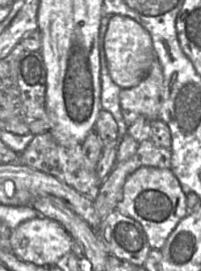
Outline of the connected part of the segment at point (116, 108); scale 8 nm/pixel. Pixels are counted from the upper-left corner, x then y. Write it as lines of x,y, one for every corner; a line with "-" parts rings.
103,16
100,21
99,29
99,57
100,57
100,80
101,80
101,96
100,103
102,109
110,112
118,124
117,146
127,133
128,125
126,124
120,106
119,94
122,88
113,82
108,71
106,54
104,49
104,38
107,31
110,18

